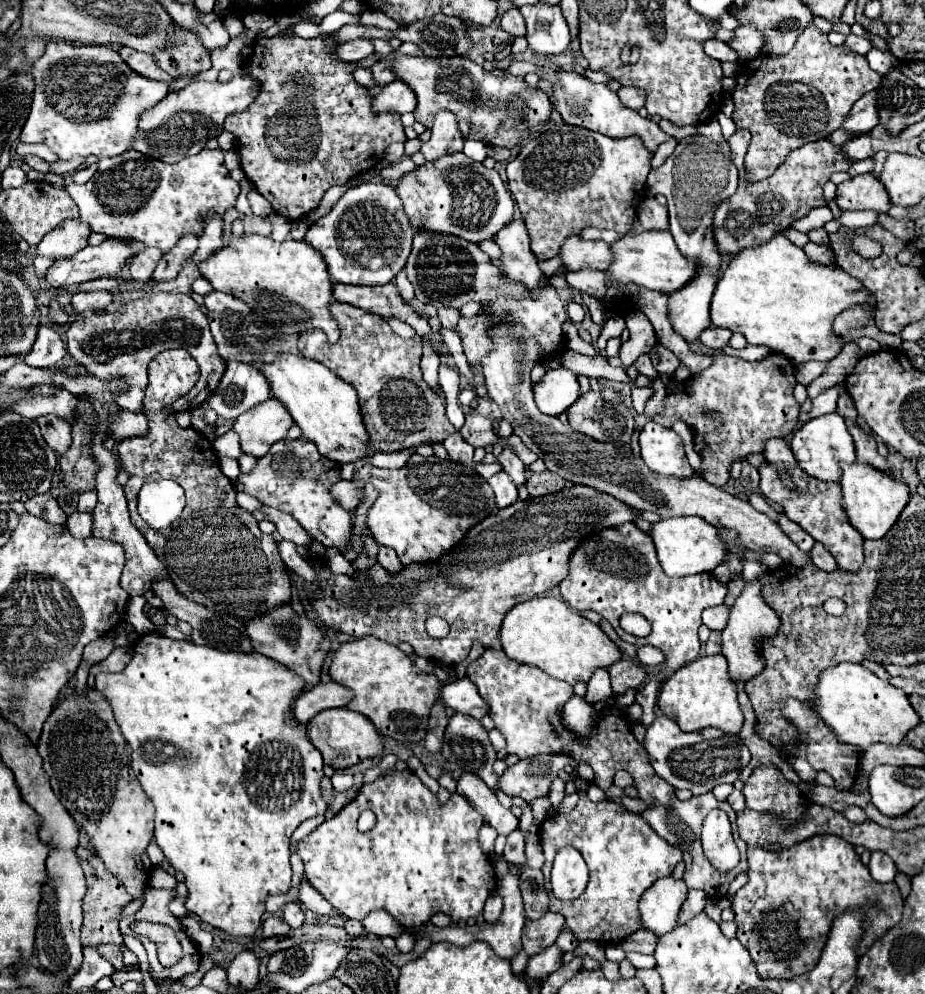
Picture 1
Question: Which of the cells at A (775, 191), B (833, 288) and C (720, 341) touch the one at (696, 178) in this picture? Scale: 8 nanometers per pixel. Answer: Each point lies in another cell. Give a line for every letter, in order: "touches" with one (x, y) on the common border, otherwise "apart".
A: touches (724, 200)
B: touches (712, 295)
C: touches (703, 331)

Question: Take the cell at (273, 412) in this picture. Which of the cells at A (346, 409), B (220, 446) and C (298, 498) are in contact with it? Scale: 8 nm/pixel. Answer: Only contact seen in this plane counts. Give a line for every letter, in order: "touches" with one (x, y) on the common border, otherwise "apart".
A: touches (285, 407)
B: touches (238, 439)
C: touches (271, 446)

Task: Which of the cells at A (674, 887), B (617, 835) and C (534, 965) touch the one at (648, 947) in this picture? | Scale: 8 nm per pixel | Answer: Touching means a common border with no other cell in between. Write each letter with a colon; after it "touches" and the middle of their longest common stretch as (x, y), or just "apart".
A: touches (651, 931)
B: touches (630, 934)
C: apart

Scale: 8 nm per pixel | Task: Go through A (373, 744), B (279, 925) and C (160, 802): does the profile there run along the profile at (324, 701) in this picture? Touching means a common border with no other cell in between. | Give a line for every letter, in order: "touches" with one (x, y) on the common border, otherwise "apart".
A: touches (325, 710)
B: apart
C: touches (293, 710)

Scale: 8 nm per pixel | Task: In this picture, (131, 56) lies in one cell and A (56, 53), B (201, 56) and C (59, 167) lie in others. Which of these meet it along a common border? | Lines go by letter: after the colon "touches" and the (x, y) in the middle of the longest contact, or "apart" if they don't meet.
A: touches (139, 72)
B: touches (162, 68)
C: apart

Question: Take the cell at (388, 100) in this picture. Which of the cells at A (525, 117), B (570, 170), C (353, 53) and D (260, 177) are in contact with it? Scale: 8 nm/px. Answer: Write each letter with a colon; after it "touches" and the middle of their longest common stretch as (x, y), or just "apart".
A: touches (412, 90)
B: apart
C: apart
D: touches (382, 111)

